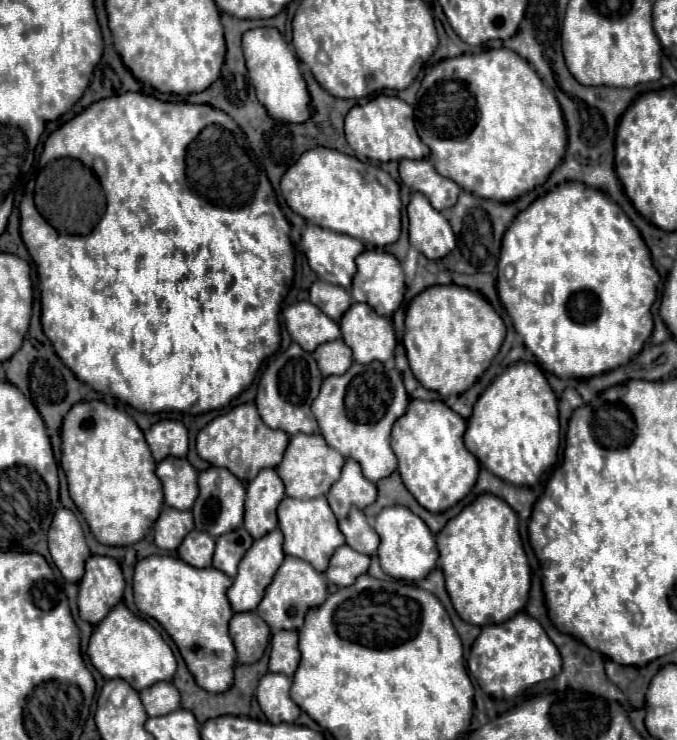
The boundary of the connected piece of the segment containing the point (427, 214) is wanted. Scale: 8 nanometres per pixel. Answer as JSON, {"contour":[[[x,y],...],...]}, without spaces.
{"contour":[[[415,193],[407,205],[409,241],[427,259],[441,259],[455,249],[455,233],[445,215],[433,209],[425,195]]]}

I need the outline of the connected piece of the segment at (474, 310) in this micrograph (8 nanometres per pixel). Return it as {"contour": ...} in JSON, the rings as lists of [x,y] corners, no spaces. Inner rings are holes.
{"contour":[[[435,285],[419,293],[407,309],[403,345],[415,379],[441,397],[465,393],[491,365],[505,339],[505,325],[491,303],[459,285]]]}

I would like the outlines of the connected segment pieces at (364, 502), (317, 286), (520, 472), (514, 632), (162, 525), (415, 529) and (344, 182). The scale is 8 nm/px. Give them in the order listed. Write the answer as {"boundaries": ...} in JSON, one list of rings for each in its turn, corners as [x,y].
{"boundaries":[[[[345,461],[345,467],[341,471],[339,481],[333,485],[333,489],[327,495],[329,505],[337,519],[343,519],[349,515],[353,507],[365,509],[377,499],[377,487],[375,483],[367,481],[361,473],[361,467],[357,461]]],[[[315,281],[309,289],[309,301],[317,305],[333,321],[339,321],[341,315],[351,307],[351,295],[339,285],[329,285],[327,281]]],[[[525,361],[509,365],[493,379],[479,397],[465,431],[465,445],[479,463],[499,479],[517,487],[533,487],[557,463],[559,443],[557,397],[544,372]]],[[[517,613],[505,623],[485,625],[475,639],[467,667],[479,687],[493,699],[513,699],[529,685],[547,681],[561,673],[561,655],[545,629],[527,613]]],[[[163,507],[153,533],[155,533],[155,543],[161,549],[175,551],[183,537],[193,529],[193,515],[191,511],[177,511],[173,507]]],[[[403,505],[385,507],[375,517],[373,529],[381,539],[377,555],[381,561],[381,569],[387,575],[395,579],[403,579],[403,581],[419,581],[419,579],[425,579],[437,567],[439,551],[437,551],[435,535],[427,527],[427,523],[421,517],[417,517],[413,511],[409,511],[407,507]]],[[[315,147],[305,151],[299,161],[287,169],[281,179],[281,191],[291,211],[309,223],[355,237],[371,247],[385,247],[395,243],[401,235],[399,185],[385,171],[379,171],[379,181],[367,179],[373,179],[371,171],[355,157],[335,149]]]]}

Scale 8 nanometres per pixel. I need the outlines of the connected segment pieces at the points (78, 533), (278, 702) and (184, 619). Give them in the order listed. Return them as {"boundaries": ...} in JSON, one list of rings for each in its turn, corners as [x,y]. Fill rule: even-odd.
{"boundaries":[[[[65,507],[57,509],[47,539],[51,561],[61,571],[63,579],[69,583],[79,583],[83,577],[85,561],[91,553],[75,513]]],[[[267,673],[257,685],[257,701],[269,723],[293,723],[301,709],[291,701],[289,689],[293,679],[283,673]]],[[[153,555],[135,565],[135,605],[161,623],[175,641],[197,685],[207,693],[225,693],[233,687],[237,651],[229,637],[229,621],[233,617],[227,599],[229,585],[233,585],[233,579],[219,569],[197,569],[179,557]]]]}

